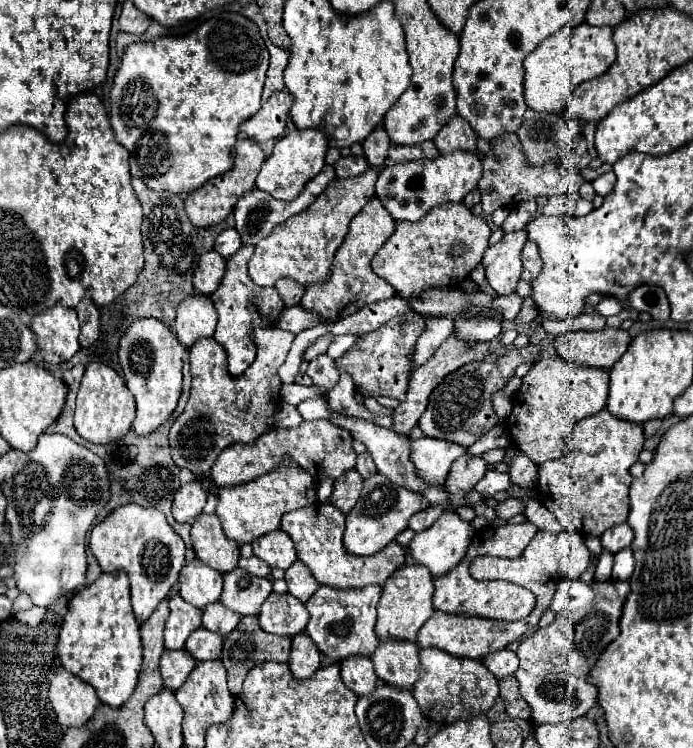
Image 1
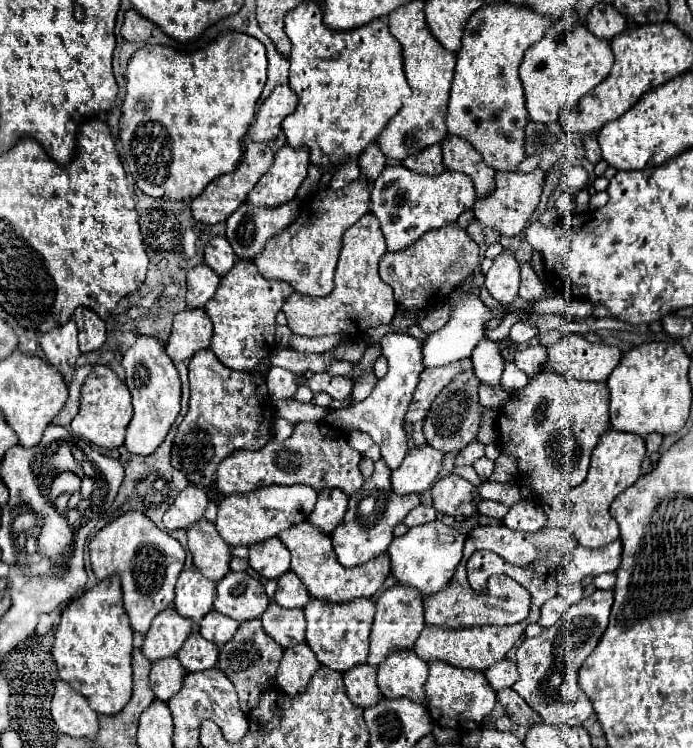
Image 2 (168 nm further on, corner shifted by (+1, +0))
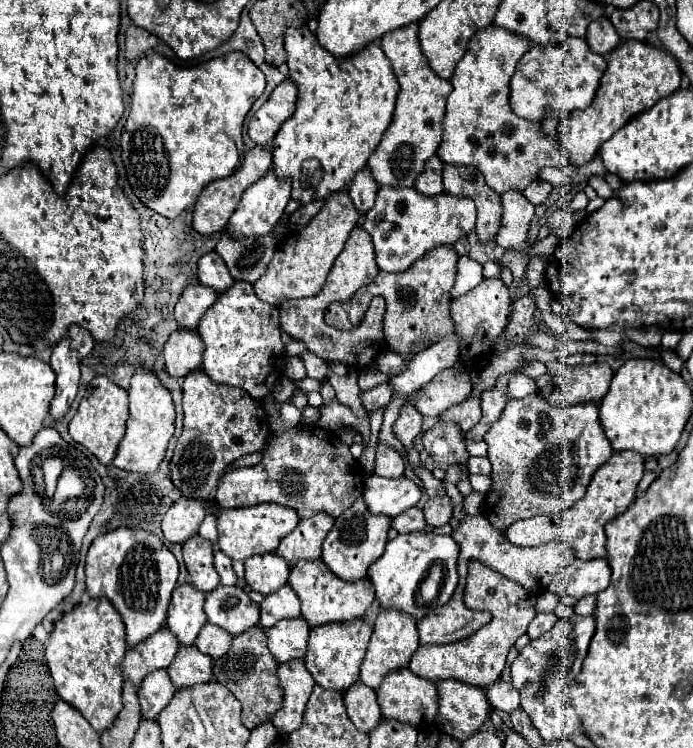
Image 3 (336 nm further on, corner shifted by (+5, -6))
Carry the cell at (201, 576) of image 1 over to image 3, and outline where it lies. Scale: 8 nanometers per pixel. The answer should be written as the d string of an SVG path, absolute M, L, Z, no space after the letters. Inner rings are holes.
M179 585L173 589L165 625L181 645L193 645L199 629L207 623L203 601L205 593L197 591L193 585Z

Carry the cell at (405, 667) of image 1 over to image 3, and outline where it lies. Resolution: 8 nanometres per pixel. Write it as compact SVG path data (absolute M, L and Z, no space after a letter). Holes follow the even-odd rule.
M407 667L391 671L383 679L381 687L377 689L377 697L379 697L379 707L383 713L383 719L395 719L395 721L413 725L415 729L425 729L425 725L431 725L437 717L437 709L439 709L437 685L433 681L413 675L413 671L409 671Z

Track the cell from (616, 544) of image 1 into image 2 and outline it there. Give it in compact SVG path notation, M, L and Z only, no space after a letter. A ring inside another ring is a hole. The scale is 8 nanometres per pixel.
M613 541L599 549L577 547L573 553L573 561L559 571L559 585L573 585L587 575L601 575L607 571L615 571L621 565L623 545L621 541Z

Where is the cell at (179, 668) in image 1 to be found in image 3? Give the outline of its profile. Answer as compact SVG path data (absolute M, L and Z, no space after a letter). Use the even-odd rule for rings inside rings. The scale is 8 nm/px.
M157 669L153 673L149 673L141 687L139 687L139 703L141 703L141 715L145 719L155 719L161 709L173 699L175 695L175 687L173 683L169 683L167 671L165 669Z

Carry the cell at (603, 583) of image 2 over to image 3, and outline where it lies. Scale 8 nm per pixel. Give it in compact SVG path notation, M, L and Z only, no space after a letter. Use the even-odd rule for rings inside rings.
M585 595L583 599L579 599L575 603L573 611L577 615L593 615L593 611L595 611L595 595Z

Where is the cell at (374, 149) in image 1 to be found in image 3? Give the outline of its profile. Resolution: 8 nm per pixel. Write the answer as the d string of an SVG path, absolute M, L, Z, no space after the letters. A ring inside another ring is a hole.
M365 167L365 171L361 171L361 175L357 175L357 179L353 179L353 183L349 185L349 197L355 205L355 209L359 211L359 215L365 215L373 203L375 203L375 193L377 193L377 183L373 183L373 175L369 175L369 169Z

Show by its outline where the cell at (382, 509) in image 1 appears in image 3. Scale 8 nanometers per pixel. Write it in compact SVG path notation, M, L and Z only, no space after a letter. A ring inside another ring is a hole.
M357 499L357 503L353 503L353 507L343 511L343 515L335 521L333 529L325 537L323 563L343 581L365 579L369 565L383 555L389 527L391 527L391 519L369 515L369 511L365 511L363 499Z

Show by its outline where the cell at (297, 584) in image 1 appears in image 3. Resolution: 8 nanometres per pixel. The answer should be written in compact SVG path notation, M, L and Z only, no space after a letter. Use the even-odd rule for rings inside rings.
M289 585L281 587L273 595L267 595L259 607L261 607L261 621L259 623L263 629L273 627L281 619L295 619L301 615L299 599Z

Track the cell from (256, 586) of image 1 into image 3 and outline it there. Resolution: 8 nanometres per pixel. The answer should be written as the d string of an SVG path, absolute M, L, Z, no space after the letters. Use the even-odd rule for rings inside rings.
M219 585L205 597L207 621L223 627L233 637L259 625L259 605L241 587Z

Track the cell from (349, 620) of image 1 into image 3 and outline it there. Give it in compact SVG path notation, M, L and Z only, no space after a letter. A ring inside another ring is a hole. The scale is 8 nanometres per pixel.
M363 619L349 621L349 623L327 623L325 627L311 629L305 667L313 675L317 685L343 693L353 683L359 681L359 667L363 663L369 639L371 639L371 627Z

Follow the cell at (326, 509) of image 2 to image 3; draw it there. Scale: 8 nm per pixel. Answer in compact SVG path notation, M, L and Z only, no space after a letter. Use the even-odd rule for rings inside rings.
M317 513L311 519L303 519L277 547L277 555L283 557L291 567L297 561L319 561L321 559L321 543L325 535L331 531L333 519L329 515Z

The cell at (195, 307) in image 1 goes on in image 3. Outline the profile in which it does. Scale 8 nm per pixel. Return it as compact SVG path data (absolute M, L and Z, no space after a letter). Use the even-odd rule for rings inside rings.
M175 331L163 349L165 371L171 377L185 377L195 369L201 369L203 341L195 331Z

